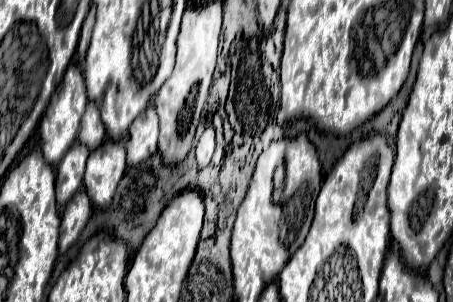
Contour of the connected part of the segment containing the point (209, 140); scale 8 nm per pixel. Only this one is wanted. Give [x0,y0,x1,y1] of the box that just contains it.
[195,127,215,169]

